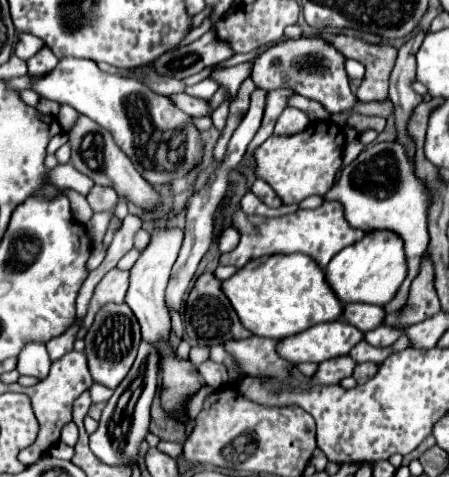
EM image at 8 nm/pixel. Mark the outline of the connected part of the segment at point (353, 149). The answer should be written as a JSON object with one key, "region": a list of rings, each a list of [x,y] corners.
{"region":[[[352,140],[350,144],[346,144],[346,148],[344,148],[344,164],[356,160],[356,156],[362,152],[362,148],[364,146],[360,144],[360,140]]]}

